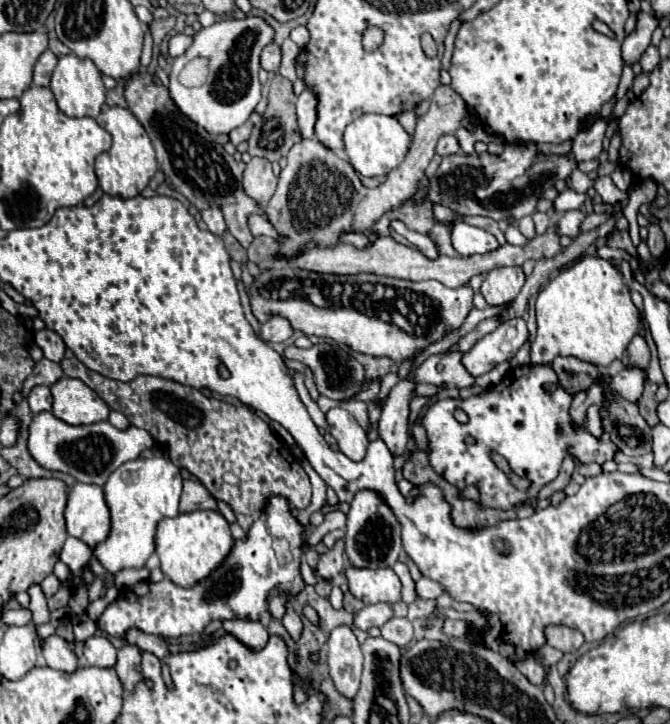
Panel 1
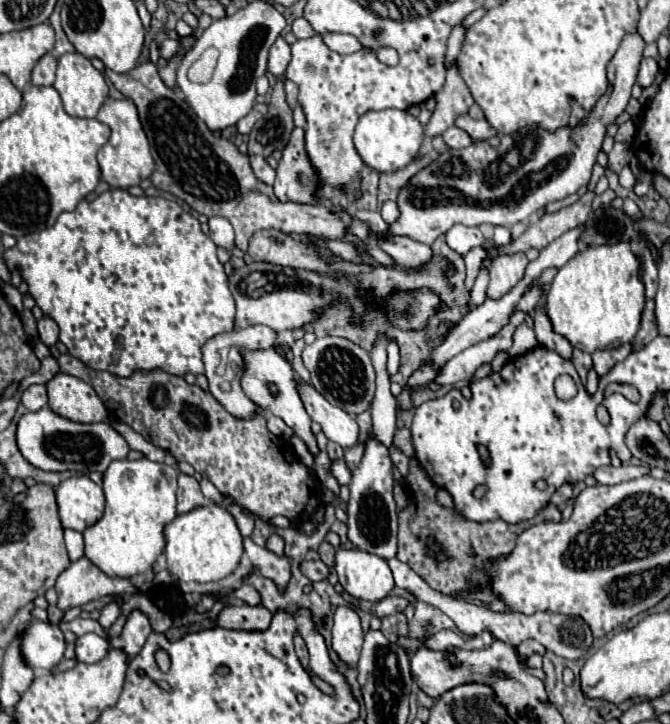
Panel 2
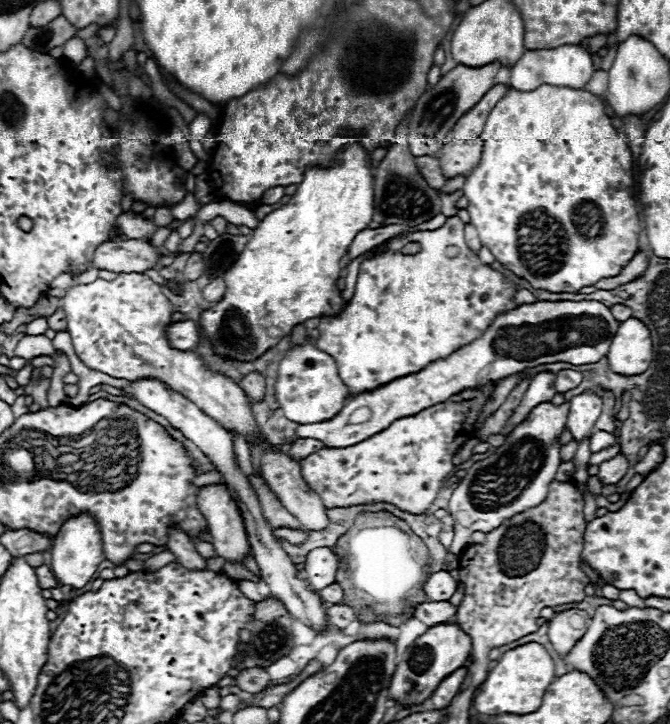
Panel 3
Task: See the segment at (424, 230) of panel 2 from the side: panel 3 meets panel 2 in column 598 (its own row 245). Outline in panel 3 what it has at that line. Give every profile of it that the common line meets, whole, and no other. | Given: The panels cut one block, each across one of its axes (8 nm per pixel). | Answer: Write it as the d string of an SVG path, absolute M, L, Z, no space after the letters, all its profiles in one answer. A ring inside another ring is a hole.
M124 240L124 242L106 242L100 244L92 256L92 266L98 270L110 272L146 272L158 262L158 254L150 242L142 240Z

